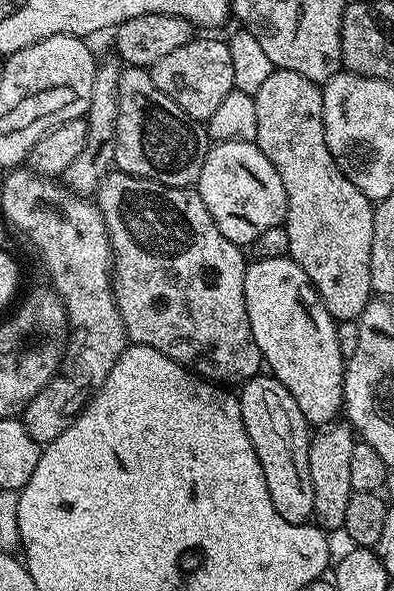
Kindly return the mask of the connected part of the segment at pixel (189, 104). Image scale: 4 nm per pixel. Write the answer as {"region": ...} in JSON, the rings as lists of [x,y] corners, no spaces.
{"region":[[[195,36],[188,44],[183,44],[181,48],[168,52],[168,56],[156,60],[156,64],[149,67],[149,71],[156,88],[160,88],[160,92],[164,92],[164,96],[168,96],[168,100],[176,100],[176,104],[180,104],[180,108],[184,108],[186,115],[194,119],[195,122],[205,123],[212,116],[212,112],[216,112],[218,105],[224,101],[224,96],[228,96],[228,92],[235,89],[232,55],[227,43],[223,40],[221,42],[218,38]]]}

